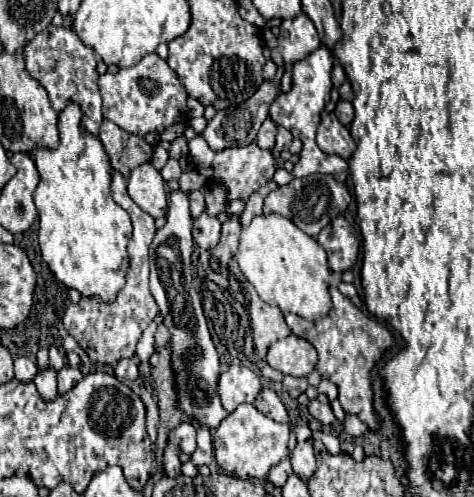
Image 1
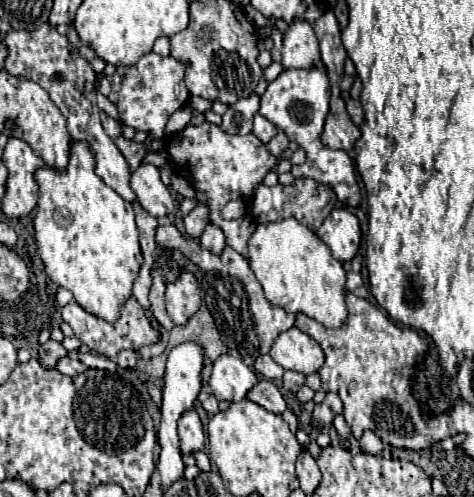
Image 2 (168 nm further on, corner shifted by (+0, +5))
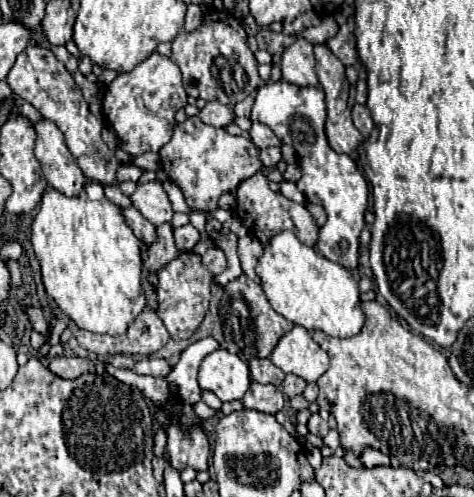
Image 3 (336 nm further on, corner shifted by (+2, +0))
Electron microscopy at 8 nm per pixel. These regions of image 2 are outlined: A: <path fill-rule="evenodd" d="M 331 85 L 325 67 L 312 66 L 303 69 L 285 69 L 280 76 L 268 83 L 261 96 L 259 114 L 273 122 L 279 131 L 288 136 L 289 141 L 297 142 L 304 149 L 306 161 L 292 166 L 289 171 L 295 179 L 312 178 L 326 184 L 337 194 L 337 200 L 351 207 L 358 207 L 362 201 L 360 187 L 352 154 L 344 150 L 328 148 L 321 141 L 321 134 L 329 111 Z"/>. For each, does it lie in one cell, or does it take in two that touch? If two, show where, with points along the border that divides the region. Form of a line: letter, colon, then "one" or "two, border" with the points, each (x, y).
A: one

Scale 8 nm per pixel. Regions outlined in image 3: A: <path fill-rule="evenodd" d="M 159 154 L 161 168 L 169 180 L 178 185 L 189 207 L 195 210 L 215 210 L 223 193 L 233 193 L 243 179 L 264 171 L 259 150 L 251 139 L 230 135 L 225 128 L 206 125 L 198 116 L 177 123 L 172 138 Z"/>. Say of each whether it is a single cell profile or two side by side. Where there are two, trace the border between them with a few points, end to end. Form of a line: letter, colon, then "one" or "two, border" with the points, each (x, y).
A: one

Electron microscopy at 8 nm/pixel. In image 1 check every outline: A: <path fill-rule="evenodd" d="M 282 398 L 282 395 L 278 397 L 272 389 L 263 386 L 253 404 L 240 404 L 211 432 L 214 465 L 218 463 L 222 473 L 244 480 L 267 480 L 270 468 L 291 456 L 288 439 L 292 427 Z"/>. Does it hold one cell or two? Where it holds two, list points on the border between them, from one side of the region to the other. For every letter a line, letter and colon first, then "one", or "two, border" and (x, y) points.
A: two, border (252, 404), (269, 418), (288, 424)

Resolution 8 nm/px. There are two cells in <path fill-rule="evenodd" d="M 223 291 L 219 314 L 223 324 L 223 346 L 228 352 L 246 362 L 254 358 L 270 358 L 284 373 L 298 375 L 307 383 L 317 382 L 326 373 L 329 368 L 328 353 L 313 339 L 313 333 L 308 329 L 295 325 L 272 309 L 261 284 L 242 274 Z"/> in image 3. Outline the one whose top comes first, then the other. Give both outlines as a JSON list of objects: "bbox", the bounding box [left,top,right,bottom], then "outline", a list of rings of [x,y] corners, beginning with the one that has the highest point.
[{"bbox":[219,274,295,362],"outline":[[[246,274],[230,282],[223,291],[219,301],[219,314],[223,324],[224,348],[246,362],[254,358],[270,358],[280,338],[291,331],[295,323],[276,313],[270,306],[261,284],[249,279]]]},{"bbox":[270,325,329,383],"outline":[[[295,325],[291,331],[280,338],[270,355],[270,361],[284,373],[298,375],[307,383],[317,382],[318,378],[329,368],[328,353],[313,339],[313,333],[308,332],[308,329],[300,325]]]}]

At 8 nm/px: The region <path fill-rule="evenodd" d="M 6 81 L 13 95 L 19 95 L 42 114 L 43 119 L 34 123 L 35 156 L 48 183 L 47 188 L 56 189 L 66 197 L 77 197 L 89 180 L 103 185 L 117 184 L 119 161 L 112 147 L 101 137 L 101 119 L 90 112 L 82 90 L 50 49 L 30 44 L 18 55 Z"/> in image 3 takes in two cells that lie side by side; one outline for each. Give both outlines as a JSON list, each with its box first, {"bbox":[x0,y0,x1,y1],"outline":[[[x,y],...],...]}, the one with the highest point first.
[{"bbox":[6,44,119,185],"outline":[[[30,44],[22,54],[18,55],[12,69],[6,76],[13,95],[22,97],[42,114],[42,117],[54,123],[65,138],[65,143],[75,158],[82,172],[89,180],[103,185],[117,184],[117,167],[119,161],[112,147],[101,137],[102,123],[98,116],[90,112],[88,102],[83,97],[82,90],[74,82],[64,63],[46,47]]]},{"bbox":[34,118,89,197],"outline":[[[43,118],[34,123],[36,131],[35,156],[48,183],[66,197],[77,197],[89,177],[84,175],[65,143],[62,131],[54,123]]]}]

